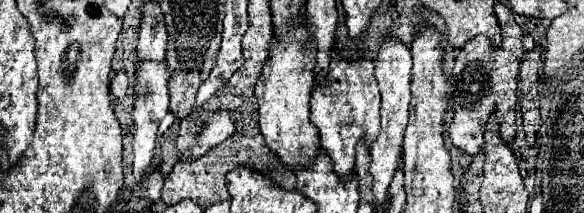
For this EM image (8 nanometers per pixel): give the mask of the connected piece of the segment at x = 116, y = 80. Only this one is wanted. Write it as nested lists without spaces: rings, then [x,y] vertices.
[[[118,72],[110,82],[110,92],[122,100],[126,96],[126,90],[128,90],[128,76],[124,72]]]

